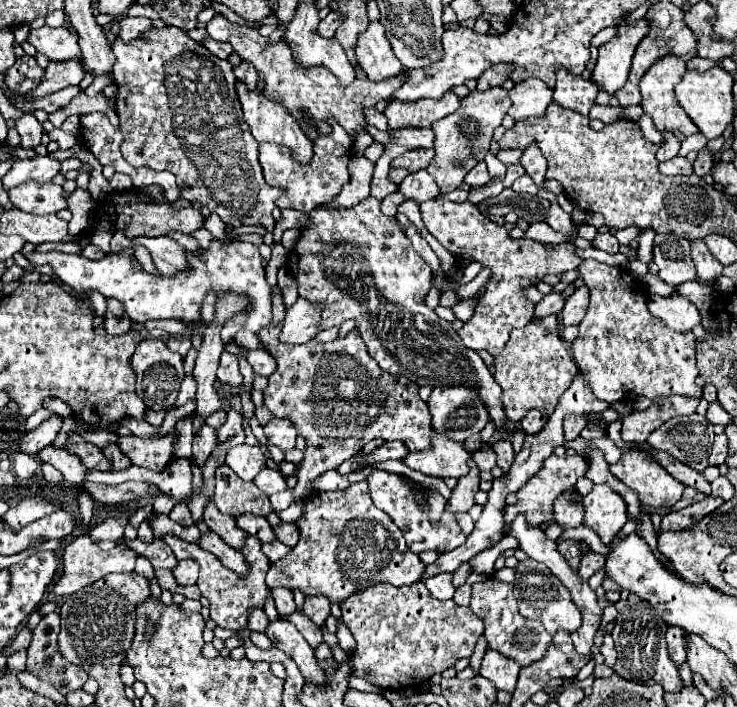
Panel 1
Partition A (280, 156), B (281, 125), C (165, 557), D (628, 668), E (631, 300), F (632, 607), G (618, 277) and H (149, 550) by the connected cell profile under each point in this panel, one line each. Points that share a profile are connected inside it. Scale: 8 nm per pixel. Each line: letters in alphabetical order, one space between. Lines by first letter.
A
B
C H
D F
E G

